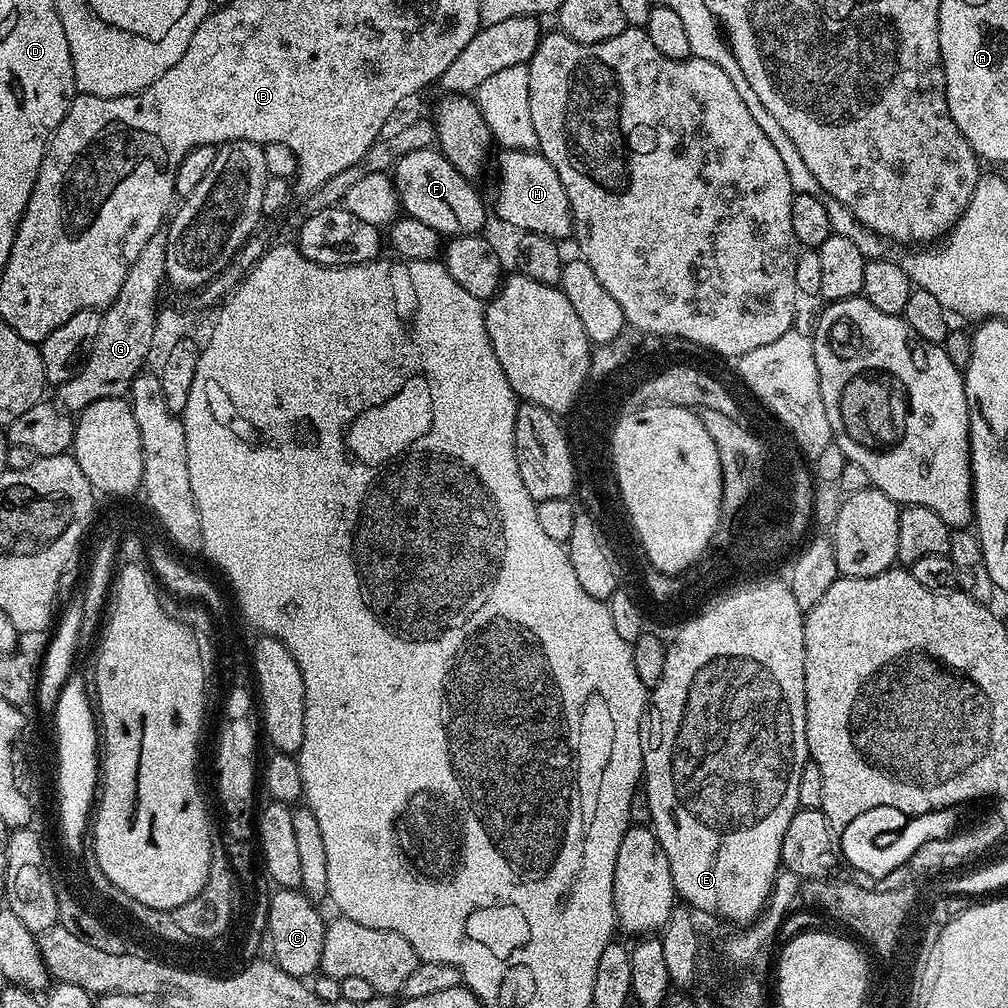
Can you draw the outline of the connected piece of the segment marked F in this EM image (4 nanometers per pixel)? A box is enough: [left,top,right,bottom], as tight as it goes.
[392,147,486,236]

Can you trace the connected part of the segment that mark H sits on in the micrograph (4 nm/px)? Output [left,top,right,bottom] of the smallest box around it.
[496,148,574,242]

